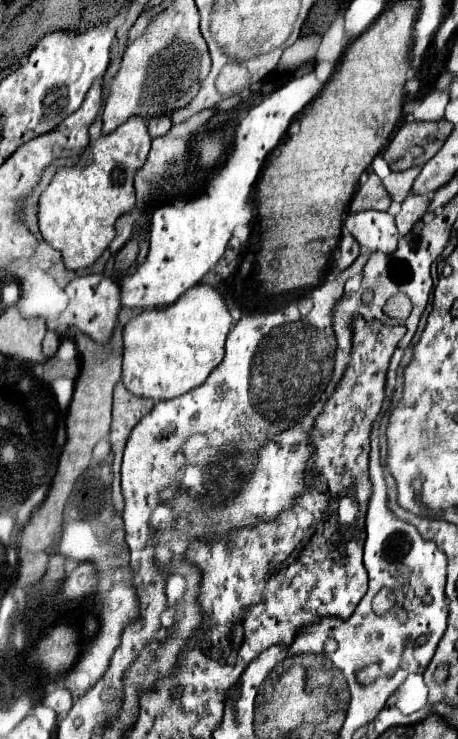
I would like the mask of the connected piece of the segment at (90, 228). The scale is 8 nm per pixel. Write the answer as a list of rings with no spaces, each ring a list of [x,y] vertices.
[[[140,116],[130,118],[126,124],[118,126],[110,134],[102,134],[102,122],[100,122],[100,118],[96,118],[96,122],[90,126],[90,144],[84,150],[84,154],[80,156],[78,164],[58,168],[52,182],[48,184],[48,188],[40,196],[40,202],[38,202],[38,226],[40,226],[42,238],[52,248],[62,252],[62,260],[64,260],[66,268],[78,270],[78,268],[92,266],[98,260],[98,256],[110,246],[110,242],[114,238],[114,222],[116,222],[116,218],[120,214],[132,210],[132,206],[134,206],[132,180],[134,180],[134,172],[144,164],[144,160],[148,156],[150,142],[152,142],[152,138],[148,134],[146,120],[140,118]]]

